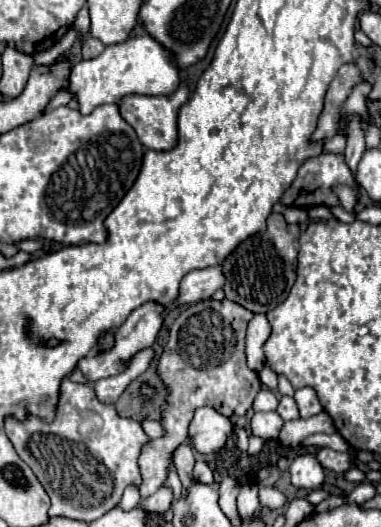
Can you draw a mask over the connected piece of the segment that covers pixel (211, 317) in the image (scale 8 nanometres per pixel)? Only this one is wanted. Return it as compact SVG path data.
M203 300L197 302L189 308L185 308L177 320L173 322L171 330L169 330L169 342L163 350L163 356L159 360L159 374L165 382L165 386L169 388L169 398L165 404L165 412L163 412L163 420L161 424L167 430L167 436L151 440L139 458L139 466L143 470L143 486L141 486L141 498L147 498L149 494L153 494L157 488L163 486L165 482L165 468L169 464L169 458L173 454L173 450L187 440L189 436L189 422L193 420L193 414L197 408L201 406L211 406L217 412L225 414L225 416L241 416L251 408L253 398L257 396L257 392L261 390L261 382L259 382L259 374L251 372L245 364L245 330L249 320L253 318L253 314L249 310L245 310L243 306L231 302L231 300Z

